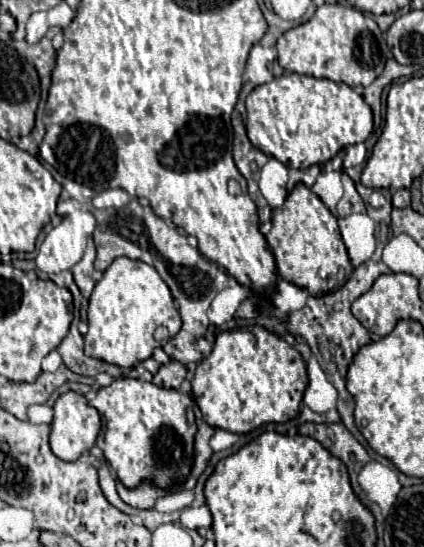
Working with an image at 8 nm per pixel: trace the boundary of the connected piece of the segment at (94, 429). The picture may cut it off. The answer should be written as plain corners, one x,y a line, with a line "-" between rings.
74,391
62,393
54,403
54,421
50,425
50,447
56,457
62,461
76,461
82,453
90,451
100,433
100,415
94,407
88,405
86,397

